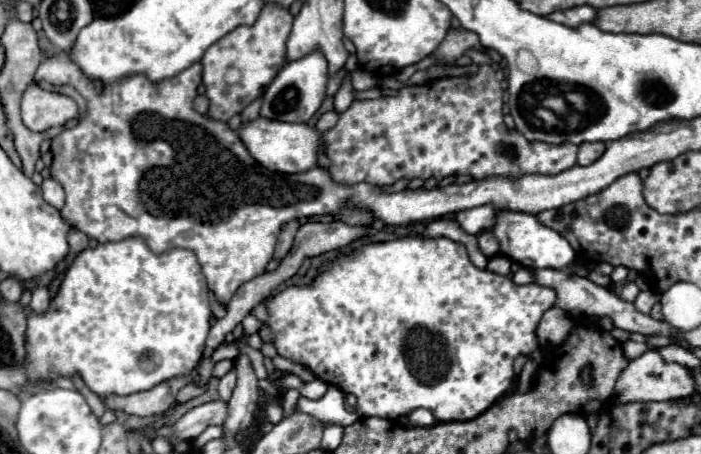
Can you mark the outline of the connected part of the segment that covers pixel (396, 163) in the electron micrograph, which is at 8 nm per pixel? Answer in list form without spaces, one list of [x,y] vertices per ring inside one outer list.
[[[479,66],[477,74],[463,74],[453,78],[439,78],[425,82],[421,86],[403,86],[395,96],[381,96],[373,100],[355,100],[343,114],[339,122],[321,134],[325,144],[325,154],[331,160],[325,168],[331,178],[339,184],[359,184],[367,182],[373,186],[389,186],[401,178],[413,180],[443,180],[447,176],[471,176],[473,180],[483,180],[491,176],[525,176],[525,174],[559,174],[573,168],[577,162],[575,144],[545,144],[529,142],[519,130],[509,130],[503,122],[503,90],[495,78],[491,66]]]

